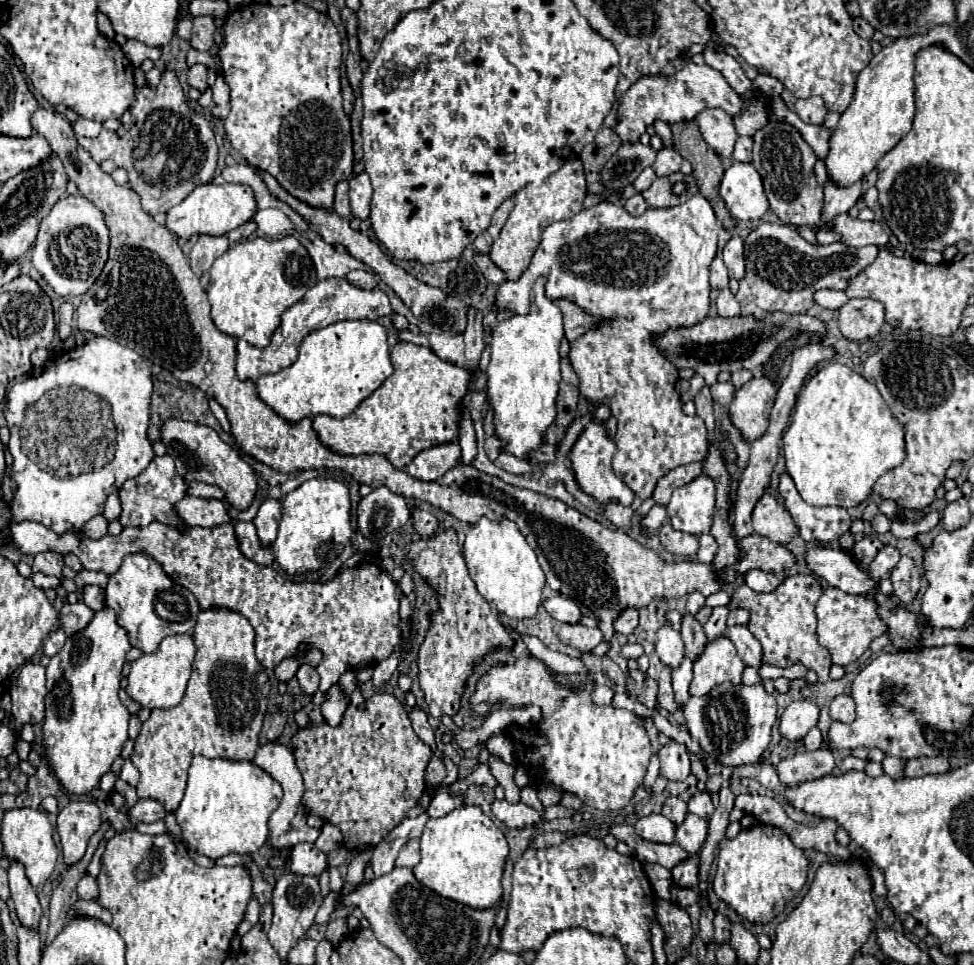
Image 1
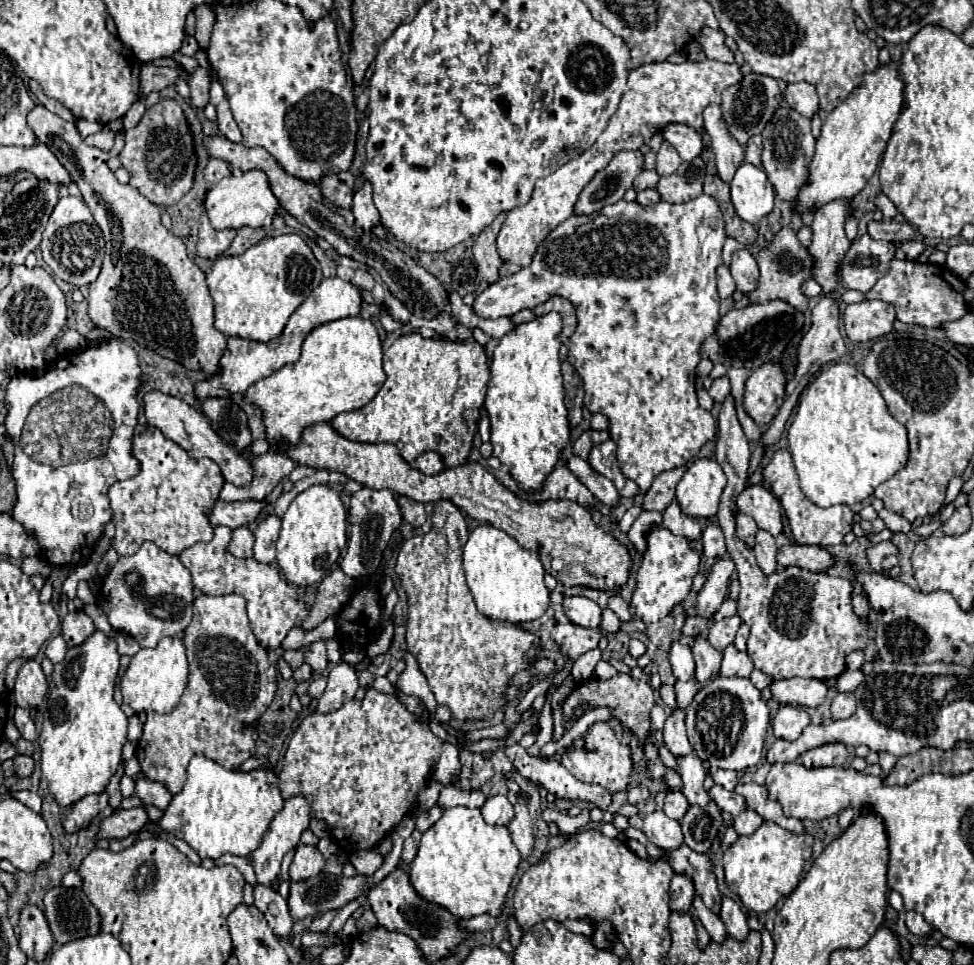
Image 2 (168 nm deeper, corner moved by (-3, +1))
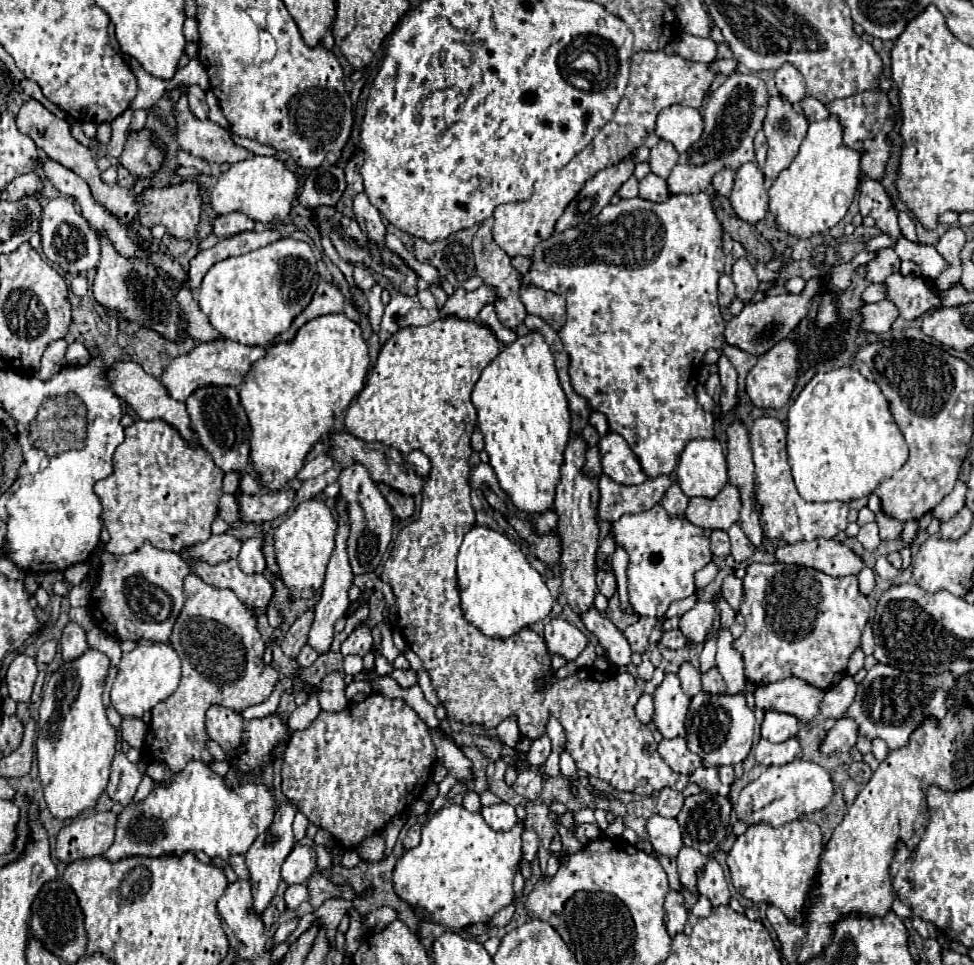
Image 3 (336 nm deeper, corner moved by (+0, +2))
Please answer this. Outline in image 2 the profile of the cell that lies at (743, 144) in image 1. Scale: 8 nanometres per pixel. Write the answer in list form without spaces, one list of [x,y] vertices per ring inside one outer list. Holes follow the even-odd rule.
[[[756,134],[748,140],[748,146],[744,150],[744,160],[754,166],[760,166],[760,154],[762,154],[762,138]]]

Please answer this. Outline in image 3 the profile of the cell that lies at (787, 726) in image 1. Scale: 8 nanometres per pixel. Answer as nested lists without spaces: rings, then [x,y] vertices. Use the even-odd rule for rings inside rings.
[[[767,711],[761,723],[761,737],[771,743],[781,743],[795,737],[799,731],[799,721],[793,715]]]

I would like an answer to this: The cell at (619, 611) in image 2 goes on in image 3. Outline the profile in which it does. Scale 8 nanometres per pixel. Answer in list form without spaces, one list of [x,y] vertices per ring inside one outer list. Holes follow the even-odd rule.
[[[607,561],[601,563],[599,569],[597,569],[597,587],[607,599],[611,595],[615,595],[615,575],[613,575],[613,569]]]

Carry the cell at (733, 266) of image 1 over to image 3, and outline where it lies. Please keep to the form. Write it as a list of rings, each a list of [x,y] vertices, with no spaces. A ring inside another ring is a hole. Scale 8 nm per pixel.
[[[745,257],[737,259],[737,263],[733,265],[731,279],[733,279],[735,287],[737,287],[737,297],[743,303],[749,303],[751,297],[759,291],[759,279],[755,275],[755,269],[751,267],[751,263]]]

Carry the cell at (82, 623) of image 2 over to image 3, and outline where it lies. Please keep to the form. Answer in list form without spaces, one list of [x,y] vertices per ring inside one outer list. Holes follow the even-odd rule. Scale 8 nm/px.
[[[67,623],[67,627],[63,629],[61,649],[63,649],[63,661],[73,661],[89,649],[85,631],[77,623]]]

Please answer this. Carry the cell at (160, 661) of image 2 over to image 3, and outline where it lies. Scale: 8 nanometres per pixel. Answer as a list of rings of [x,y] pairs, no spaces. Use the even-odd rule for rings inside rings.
[[[169,643],[137,645],[133,651],[123,653],[117,669],[119,673],[111,689],[111,707],[121,717],[131,717],[131,719],[133,717],[141,719],[159,701],[167,699],[177,689],[179,679],[181,679],[181,663],[175,649]]]

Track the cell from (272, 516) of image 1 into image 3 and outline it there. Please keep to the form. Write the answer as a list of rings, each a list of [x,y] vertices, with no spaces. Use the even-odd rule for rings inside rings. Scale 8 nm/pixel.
[[[253,537],[243,543],[237,561],[245,573],[263,573],[265,571],[265,557],[261,553],[261,547],[263,547],[263,537]]]

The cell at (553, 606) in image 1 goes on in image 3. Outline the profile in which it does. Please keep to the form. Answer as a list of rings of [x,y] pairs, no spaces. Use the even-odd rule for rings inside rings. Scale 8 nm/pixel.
[[[589,609],[587,613],[581,615],[581,621],[585,623],[585,627],[597,635],[601,647],[605,649],[607,657],[613,661],[617,667],[625,667],[629,665],[632,656],[632,650],[623,635],[623,631],[619,631],[607,617],[603,617],[597,609]]]

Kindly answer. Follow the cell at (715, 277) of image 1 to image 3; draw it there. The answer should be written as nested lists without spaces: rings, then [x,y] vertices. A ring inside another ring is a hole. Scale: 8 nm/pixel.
[[[723,275],[719,279],[719,305],[729,307],[733,299],[735,299],[735,285],[729,275]]]

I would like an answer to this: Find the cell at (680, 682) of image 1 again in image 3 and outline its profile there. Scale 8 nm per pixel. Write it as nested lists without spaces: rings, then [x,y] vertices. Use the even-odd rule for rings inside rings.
[[[667,673],[663,683],[655,689],[653,705],[653,723],[657,725],[663,737],[685,735],[685,715],[689,709],[689,697],[683,693],[679,677],[675,673]]]

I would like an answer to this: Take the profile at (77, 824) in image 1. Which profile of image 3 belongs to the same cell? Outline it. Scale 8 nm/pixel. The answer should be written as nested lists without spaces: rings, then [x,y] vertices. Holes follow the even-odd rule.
[[[117,751],[111,763],[111,779],[107,785],[107,795],[113,801],[121,801],[121,805],[129,805],[143,775],[145,775],[145,765],[131,763],[123,751]]]

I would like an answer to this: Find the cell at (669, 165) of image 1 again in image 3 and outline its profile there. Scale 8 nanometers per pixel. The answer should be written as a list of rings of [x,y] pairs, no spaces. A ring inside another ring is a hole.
[[[659,141],[653,149],[651,149],[651,171],[659,177],[667,177],[671,173],[671,169],[677,165],[679,153],[675,151],[675,147],[669,141]]]

